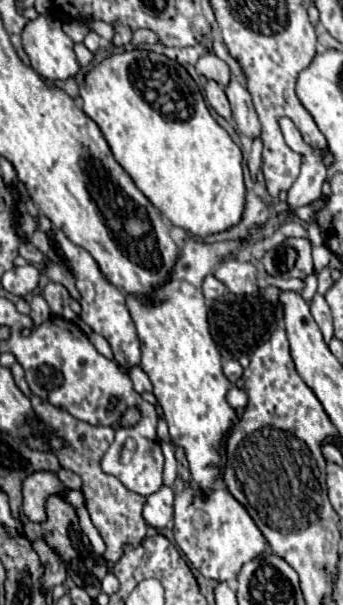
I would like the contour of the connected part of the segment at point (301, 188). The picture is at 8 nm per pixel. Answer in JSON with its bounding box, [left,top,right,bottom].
[279,118,327,208]

